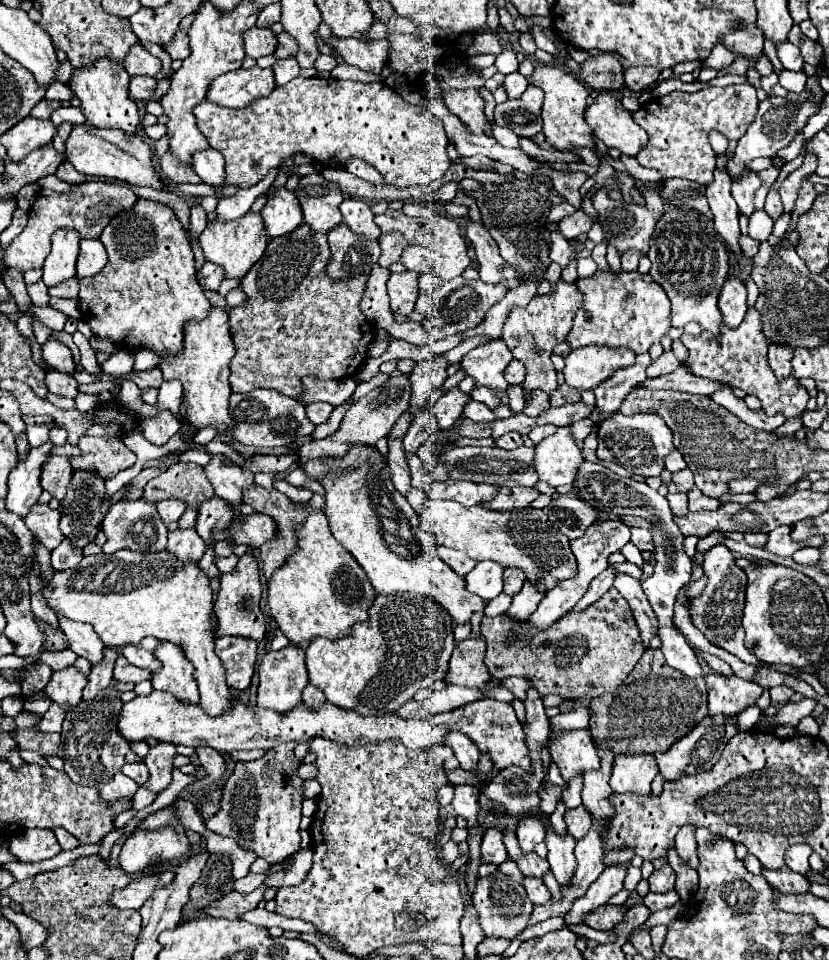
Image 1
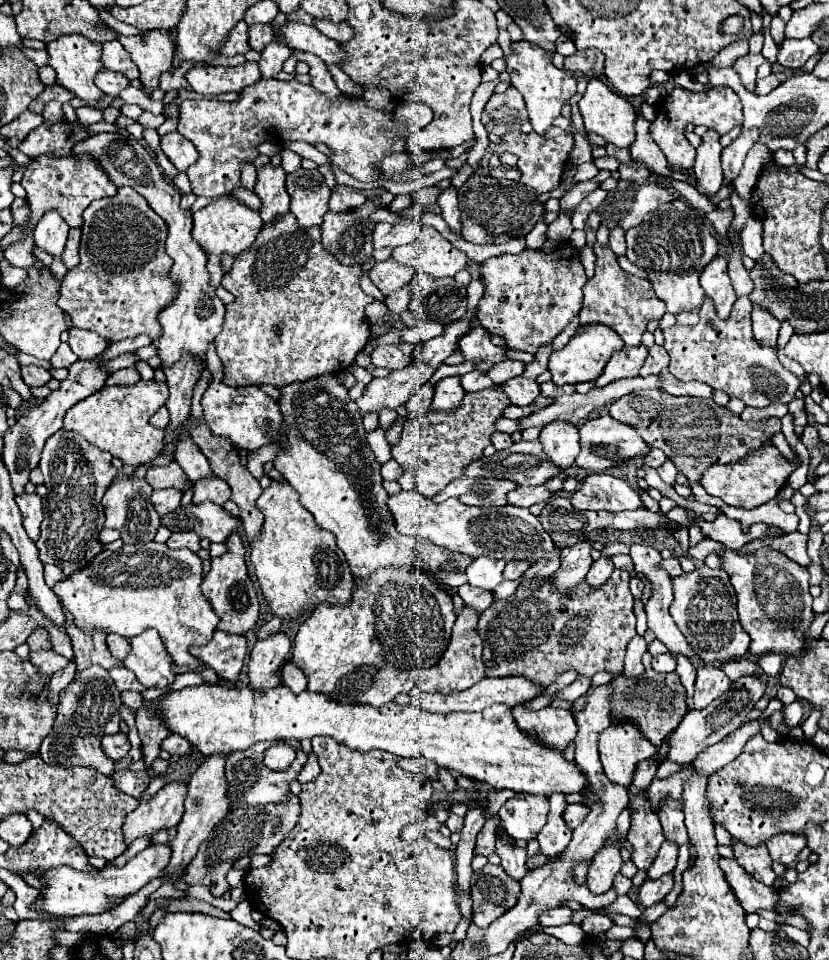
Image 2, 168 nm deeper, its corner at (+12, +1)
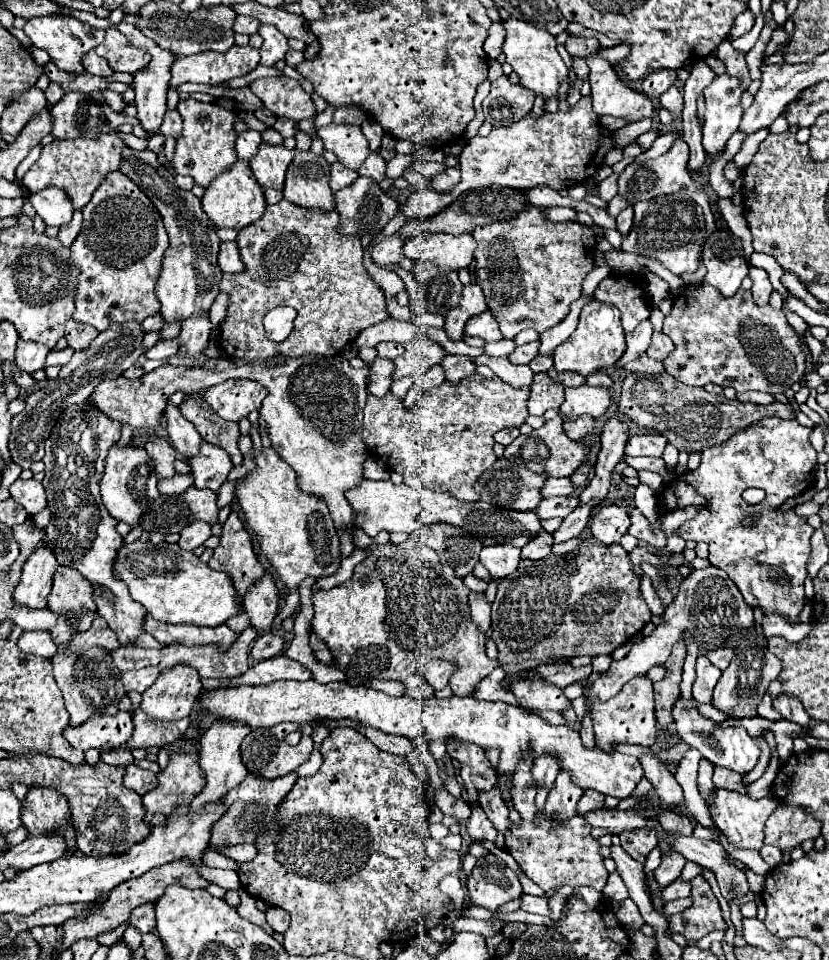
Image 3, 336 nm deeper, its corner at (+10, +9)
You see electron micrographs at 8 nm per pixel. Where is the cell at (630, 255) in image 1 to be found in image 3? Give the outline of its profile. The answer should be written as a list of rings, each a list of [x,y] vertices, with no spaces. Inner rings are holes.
[[[633,209],[621,211],[619,217],[617,217],[617,229],[621,231],[621,235],[627,235],[629,229],[631,229],[631,225],[633,225]]]

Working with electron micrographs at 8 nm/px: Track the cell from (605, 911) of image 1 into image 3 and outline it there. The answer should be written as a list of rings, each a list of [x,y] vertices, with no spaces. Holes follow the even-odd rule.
[[[521,893],[521,909],[527,913],[539,913],[539,915],[549,915],[549,905],[545,897],[533,897],[527,893]]]

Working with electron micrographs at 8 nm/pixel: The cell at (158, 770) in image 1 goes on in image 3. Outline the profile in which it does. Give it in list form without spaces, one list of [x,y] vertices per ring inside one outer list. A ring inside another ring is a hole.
[[[175,665],[159,673],[157,681],[143,693],[141,709],[157,721],[173,721],[191,715],[201,693],[201,677],[191,665]]]

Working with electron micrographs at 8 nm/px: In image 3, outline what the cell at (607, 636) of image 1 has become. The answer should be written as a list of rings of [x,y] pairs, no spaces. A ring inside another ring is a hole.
[[[595,537],[581,541],[579,549],[565,555],[549,553],[529,567],[519,567],[499,583],[497,599],[491,613],[493,641],[497,641],[499,663],[523,663],[527,659],[555,659],[577,655],[611,655],[617,647],[633,639],[649,621],[651,611],[641,597],[641,579],[633,571],[629,553],[619,545],[603,545]]]

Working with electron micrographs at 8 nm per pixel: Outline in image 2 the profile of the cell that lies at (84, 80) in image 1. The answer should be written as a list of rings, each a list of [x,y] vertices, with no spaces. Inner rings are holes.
[[[63,35],[63,37],[47,43],[47,53],[49,53],[49,65],[57,73],[57,85],[65,87],[77,99],[81,99],[85,103],[97,103],[105,97],[101,93],[101,89],[95,85],[95,77],[103,69],[101,43],[95,43],[83,35]]]

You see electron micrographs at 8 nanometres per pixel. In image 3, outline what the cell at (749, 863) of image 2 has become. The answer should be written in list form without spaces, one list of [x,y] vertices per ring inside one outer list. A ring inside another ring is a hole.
[[[715,789],[713,791],[713,805],[709,807],[709,813],[711,813],[711,819],[715,821],[715,825],[727,835],[731,845],[759,851],[763,847],[765,821],[775,811],[777,805],[779,805],[779,801],[773,795],[769,795],[765,799],[759,799],[759,801],[753,801],[745,793],[735,793],[735,791],[727,791],[727,789]]]

